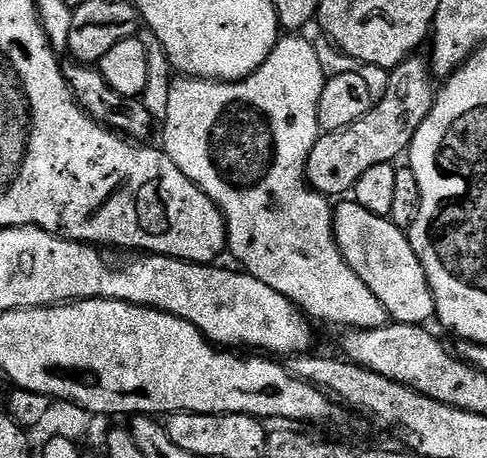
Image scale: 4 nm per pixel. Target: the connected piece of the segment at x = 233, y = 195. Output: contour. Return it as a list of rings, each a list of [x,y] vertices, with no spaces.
[[[290,32],[279,37],[274,50],[268,56],[268,60],[264,60],[264,64],[260,64],[260,68],[256,72],[252,72],[241,82],[212,82],[189,76],[178,80],[182,82],[176,83],[166,94],[166,127],[162,130],[163,144],[161,143],[161,145],[164,147],[164,153],[176,164],[176,168],[180,168],[180,172],[184,172],[186,179],[197,184],[198,189],[202,190],[217,204],[218,210],[226,219],[229,253],[231,255],[234,253],[235,260],[239,262],[235,263],[245,273],[256,276],[256,280],[264,280],[264,284],[268,284],[268,288],[276,288],[276,292],[280,292],[289,302],[293,302],[299,310],[305,312],[311,319],[317,320],[319,318],[322,322],[331,322],[334,326],[346,326],[342,328],[349,328],[350,330],[371,330],[377,326],[387,325],[386,309],[384,304],[380,304],[380,300],[376,300],[372,288],[368,288],[368,284],[364,284],[364,280],[360,280],[360,276],[356,276],[356,272],[352,272],[349,263],[342,258],[338,241],[334,238],[334,210],[332,209],[331,199],[324,194],[317,194],[317,192],[311,190],[310,184],[306,180],[306,161],[320,133],[318,109],[320,108],[320,98],[324,92],[327,77],[336,74],[364,76],[364,84],[368,84],[371,99],[377,100],[384,96],[384,92],[388,92],[390,71],[382,69],[381,66],[368,66],[354,58],[349,58],[329,40],[322,40],[317,50],[308,39],[301,38],[302,36],[301,33]]]

